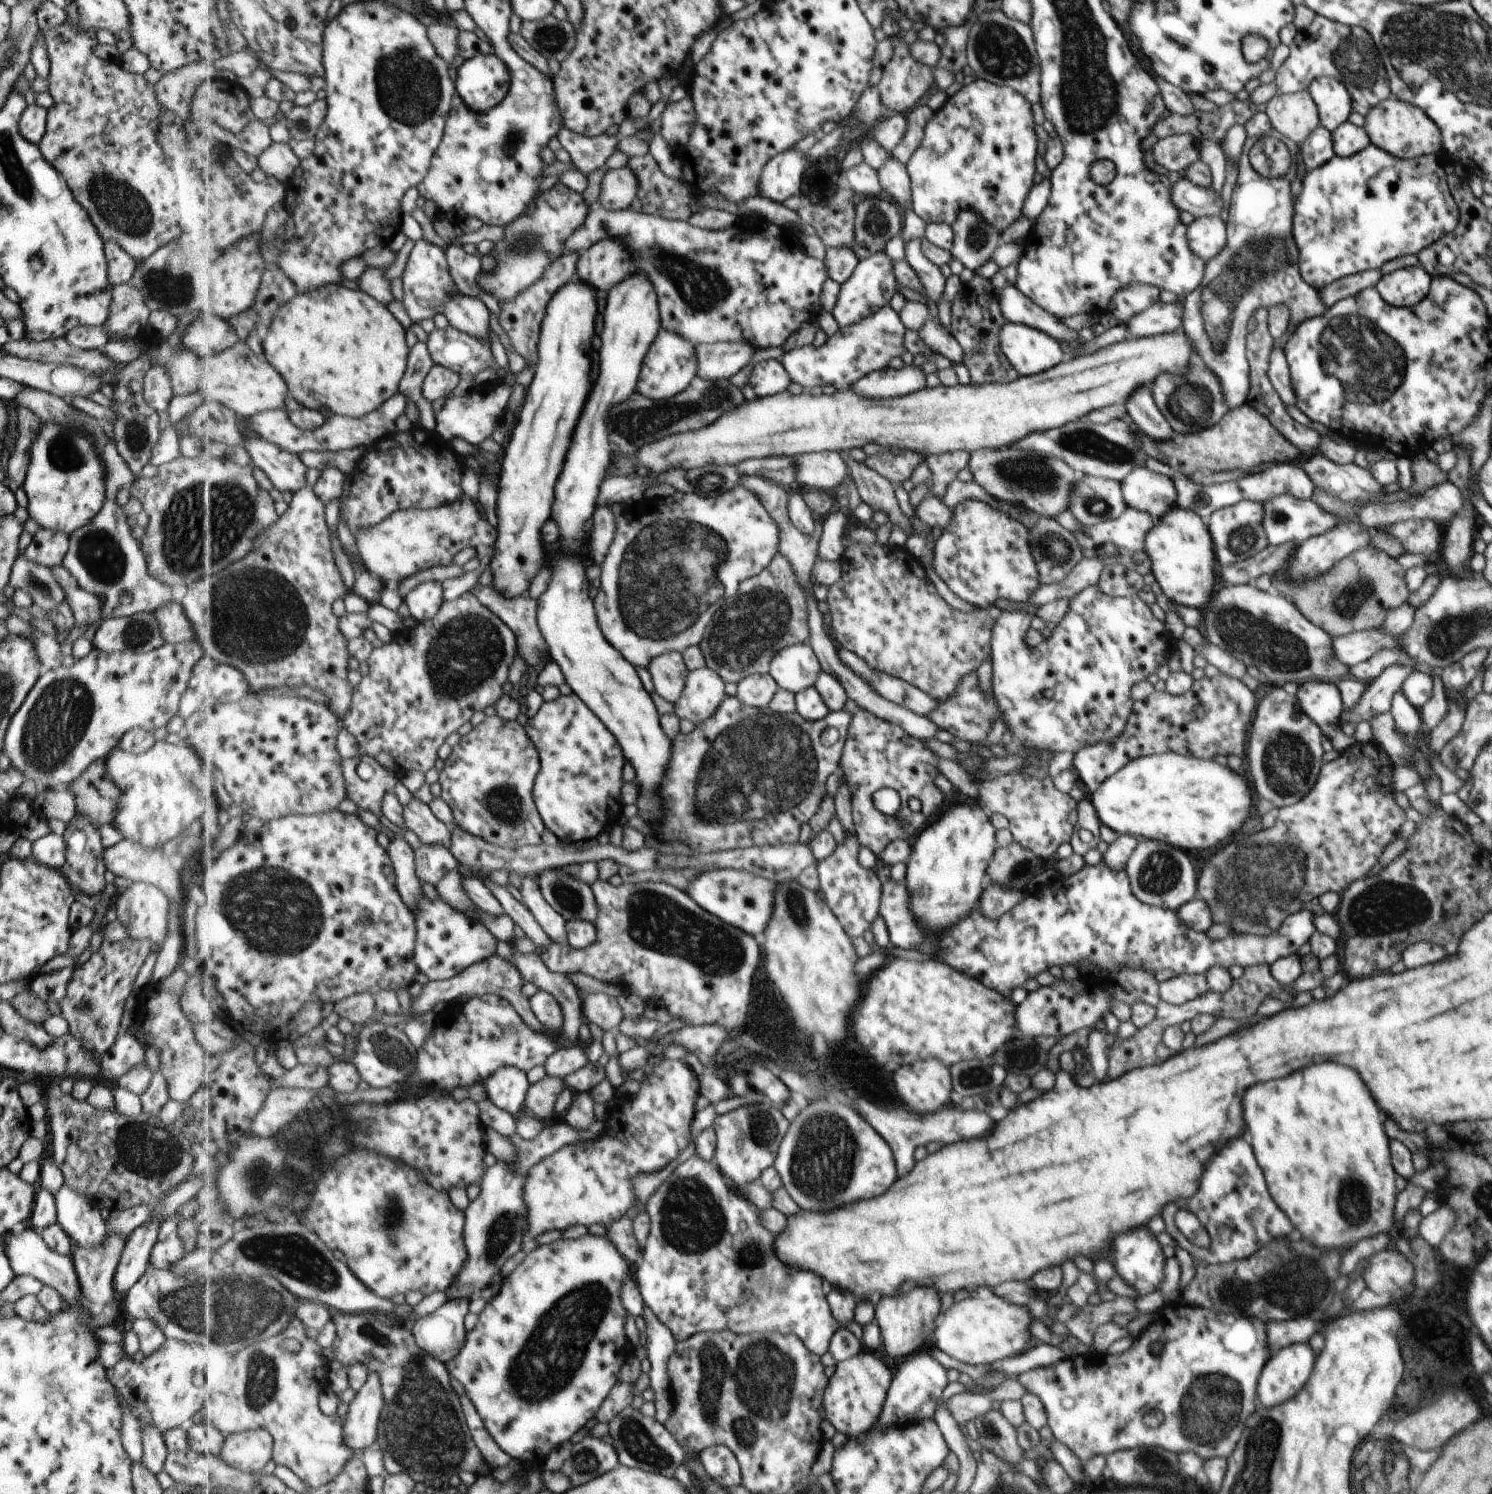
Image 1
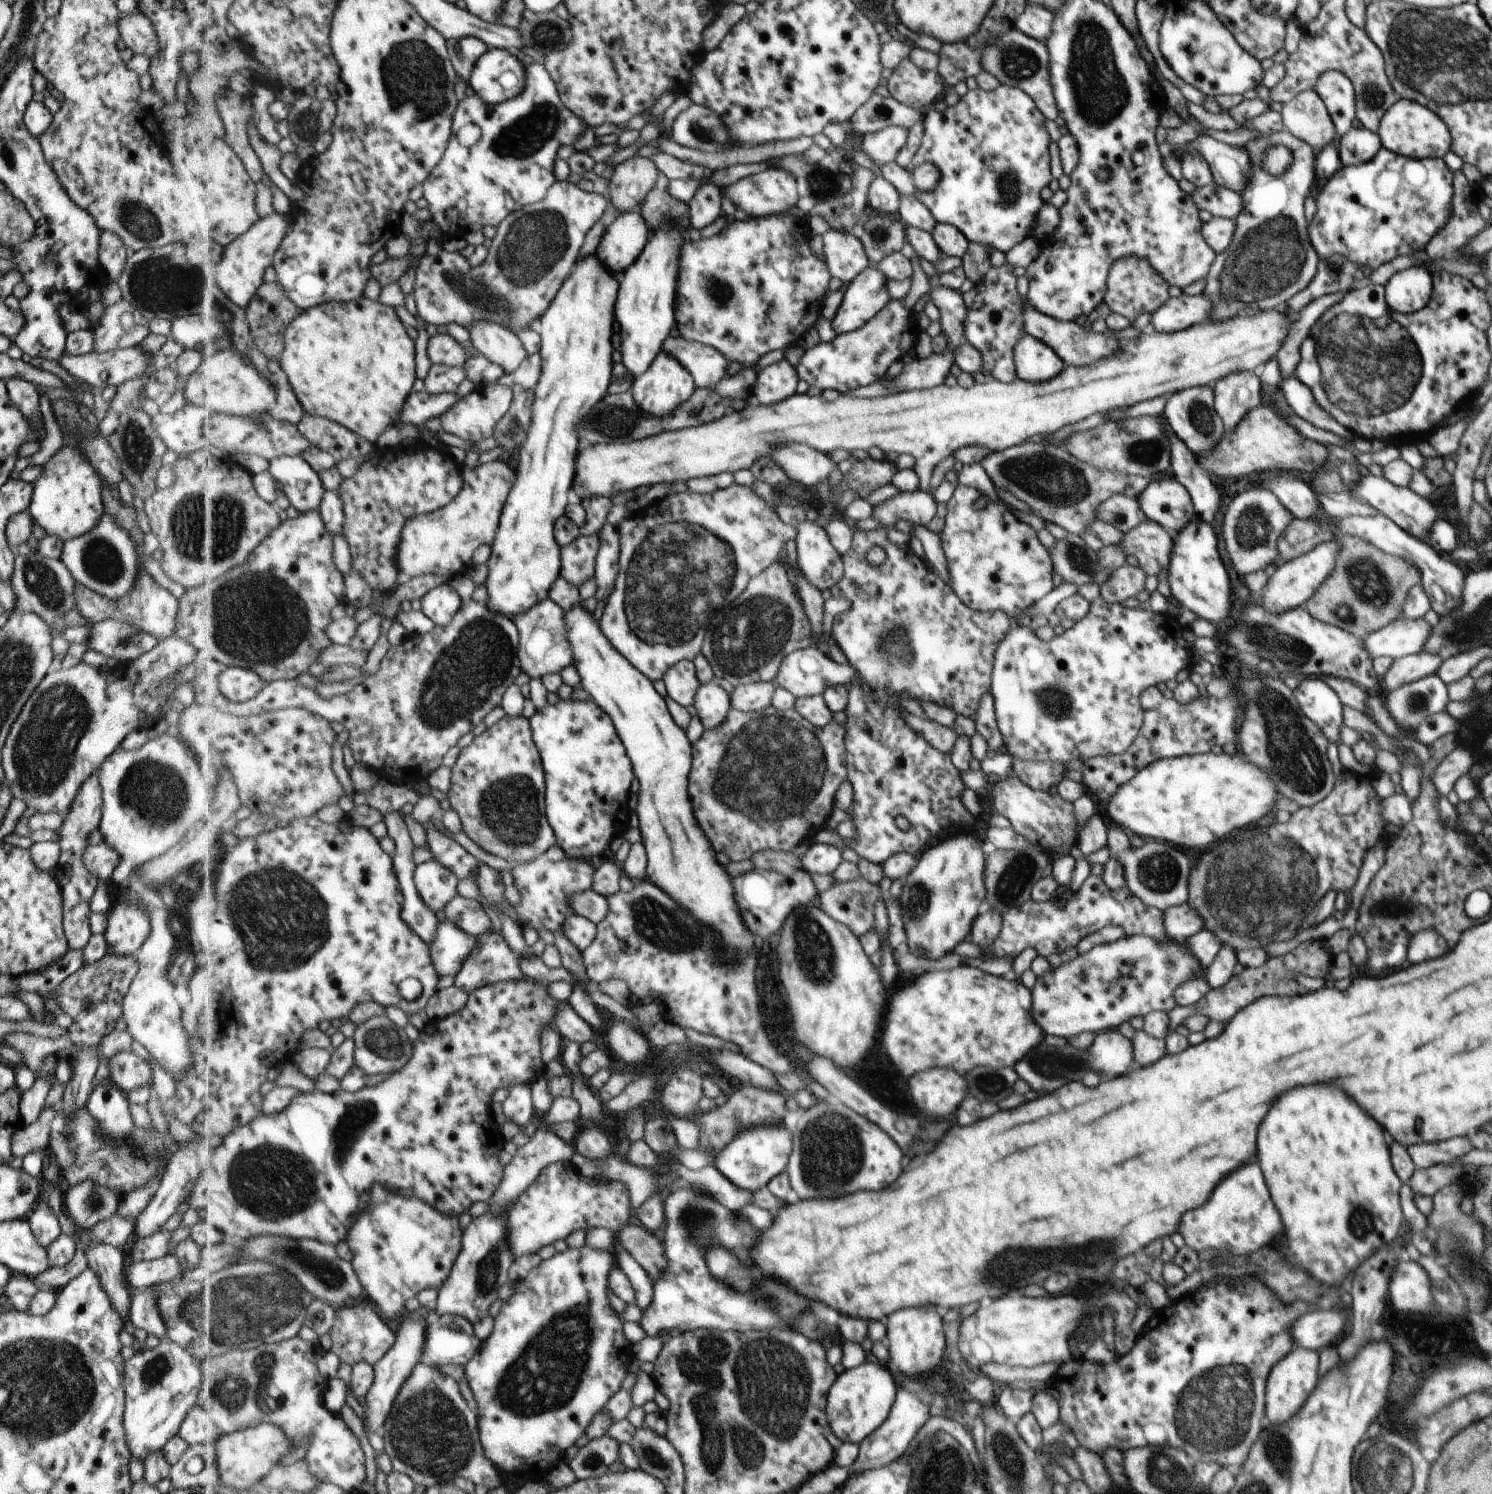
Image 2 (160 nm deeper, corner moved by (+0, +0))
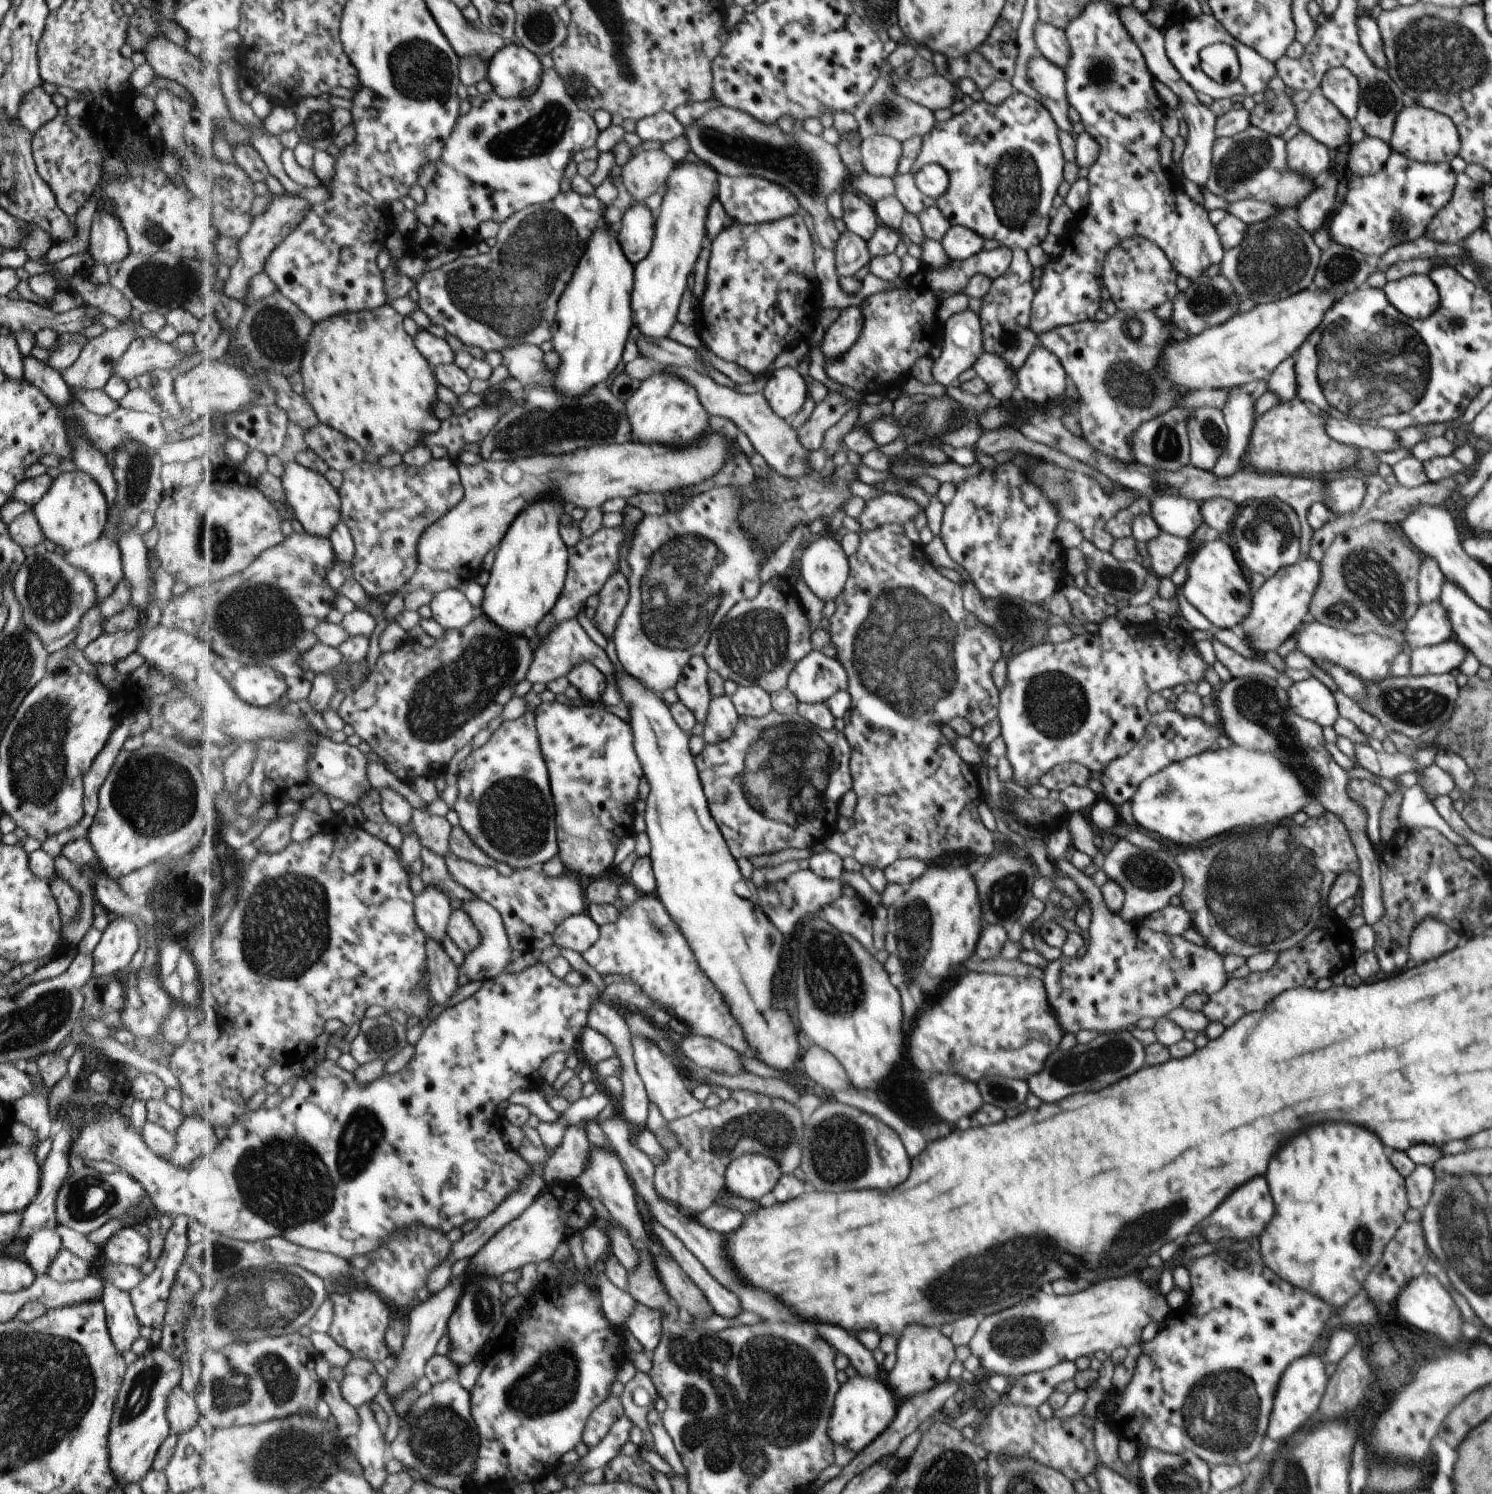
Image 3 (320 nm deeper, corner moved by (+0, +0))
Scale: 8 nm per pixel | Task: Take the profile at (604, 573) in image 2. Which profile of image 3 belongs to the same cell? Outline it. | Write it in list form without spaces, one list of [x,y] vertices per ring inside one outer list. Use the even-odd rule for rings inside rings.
[[[617,570],[598,595],[600,601],[596,608],[595,626],[611,641],[615,638],[617,622],[621,620],[623,610],[629,604],[629,592],[629,579]]]

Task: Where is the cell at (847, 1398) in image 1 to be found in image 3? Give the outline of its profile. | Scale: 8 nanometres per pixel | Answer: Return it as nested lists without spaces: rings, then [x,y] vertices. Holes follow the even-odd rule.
[[[858,1375],[842,1384],[842,1389],[835,1398],[834,1413],[830,1419],[829,1435],[834,1443],[859,1454],[887,1428],[895,1416],[895,1400],[881,1381],[879,1377]]]

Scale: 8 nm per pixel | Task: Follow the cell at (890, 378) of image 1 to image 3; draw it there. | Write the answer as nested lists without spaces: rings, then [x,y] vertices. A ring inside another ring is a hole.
[[[965,308],[943,322],[941,352],[932,360],[930,375],[944,388],[967,368],[974,366],[982,354],[981,321],[974,312]]]

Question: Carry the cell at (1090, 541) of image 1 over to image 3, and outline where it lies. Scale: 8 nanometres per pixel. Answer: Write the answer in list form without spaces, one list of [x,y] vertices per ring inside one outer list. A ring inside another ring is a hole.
[[[1162,531],[1150,542],[1145,542],[1145,547],[1150,563],[1149,572],[1157,578],[1169,577],[1191,552],[1187,538],[1175,537]]]

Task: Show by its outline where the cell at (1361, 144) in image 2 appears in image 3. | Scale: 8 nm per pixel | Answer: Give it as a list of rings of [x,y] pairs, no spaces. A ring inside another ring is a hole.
[[[1365,135],[1359,142],[1351,142],[1345,151],[1347,168],[1352,174],[1362,176],[1377,174],[1391,152],[1387,142]]]

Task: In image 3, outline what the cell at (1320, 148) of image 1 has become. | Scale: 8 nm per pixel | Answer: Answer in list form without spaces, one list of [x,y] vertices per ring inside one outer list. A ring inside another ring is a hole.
[[[1334,172],[1328,173],[1315,182],[1315,188],[1309,196],[1305,196],[1297,208],[1297,224],[1309,234],[1324,228],[1335,204],[1337,180]]]

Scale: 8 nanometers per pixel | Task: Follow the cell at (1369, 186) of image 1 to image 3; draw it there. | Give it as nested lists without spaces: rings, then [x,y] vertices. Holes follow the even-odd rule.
[[[1392,151],[1377,174],[1349,176],[1343,202],[1339,210],[1332,209],[1324,229],[1331,243],[1381,257],[1389,249],[1426,234],[1437,212],[1449,202],[1453,184],[1457,180],[1449,164],[1419,164]]]

